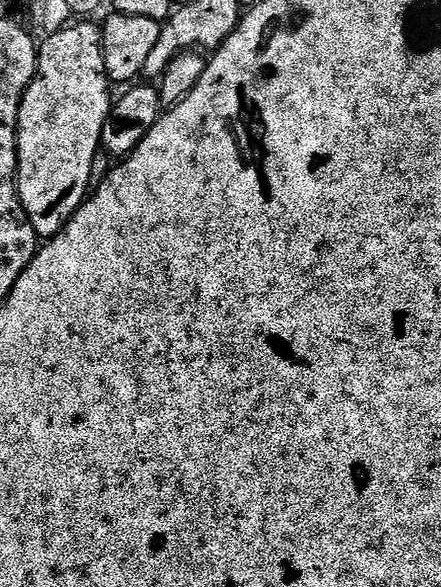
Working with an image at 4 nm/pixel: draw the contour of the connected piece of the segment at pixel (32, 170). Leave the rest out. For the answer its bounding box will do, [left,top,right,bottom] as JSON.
[16,21,114,241]

